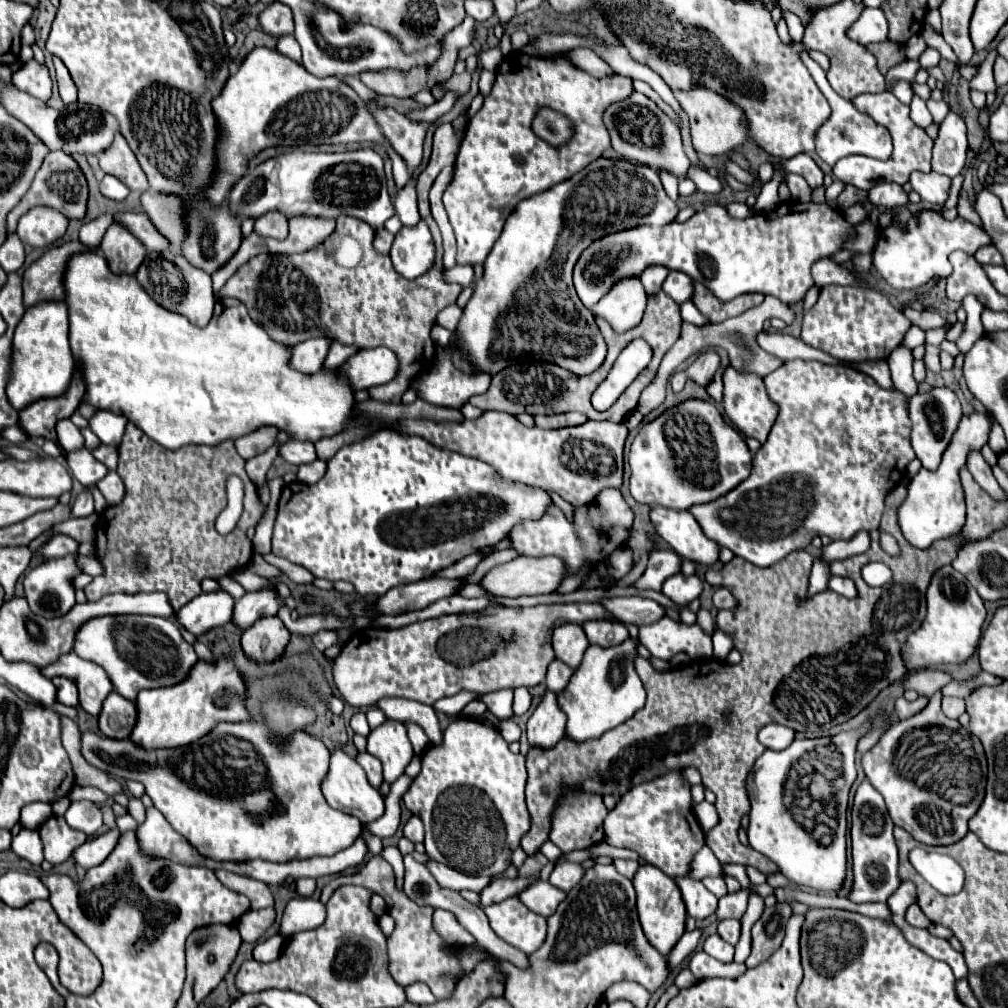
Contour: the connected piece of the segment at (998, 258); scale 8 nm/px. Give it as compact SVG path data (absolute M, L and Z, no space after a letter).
M994 245L982 247L974 257L976 257L982 265L990 265L990 263L994 263L994 265L1002 265L1002 263L1004 263L1004 261L1002 261L1002 255L998 253L998 249L996 249Z

